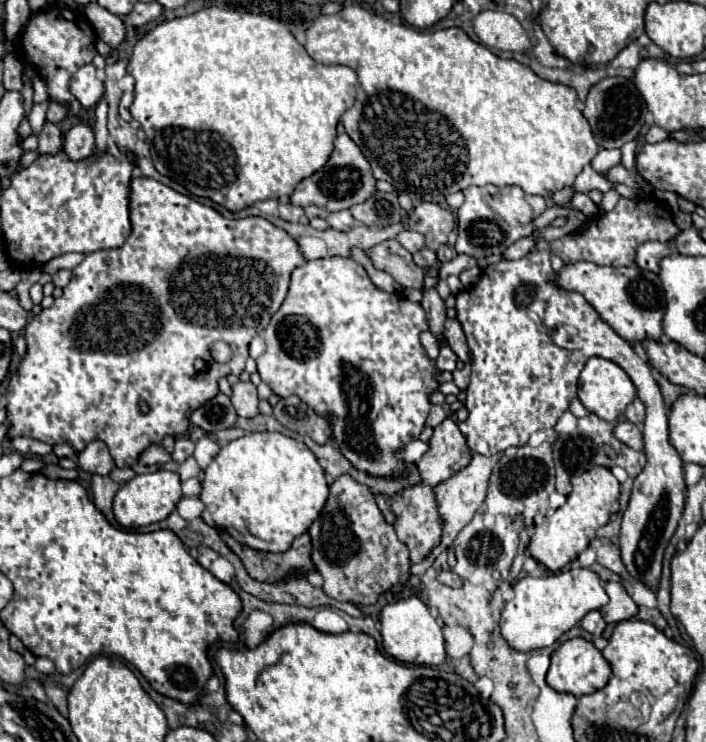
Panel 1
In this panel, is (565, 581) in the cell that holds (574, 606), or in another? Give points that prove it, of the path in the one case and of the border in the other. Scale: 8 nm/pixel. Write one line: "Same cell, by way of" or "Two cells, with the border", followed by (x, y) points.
Same cell, by way of (572, 594)

